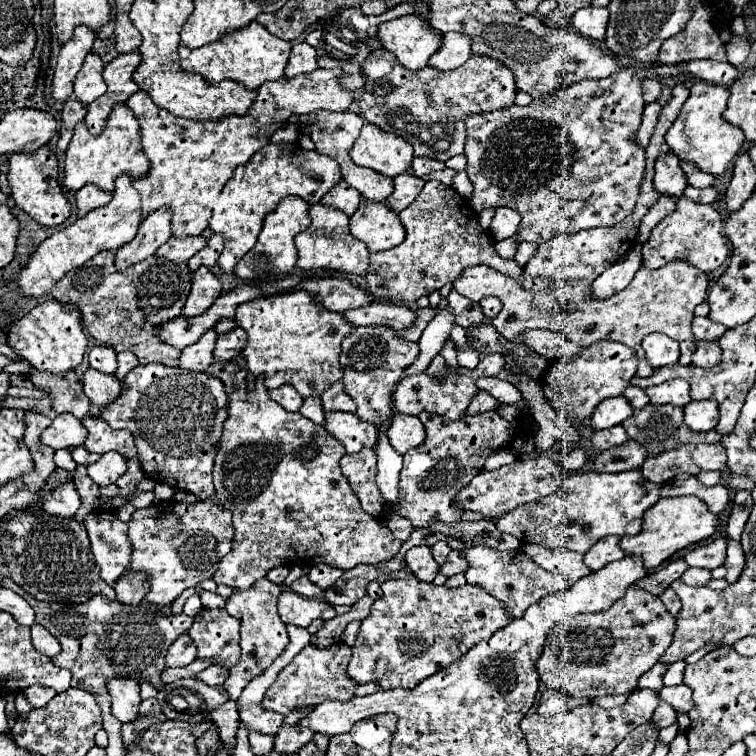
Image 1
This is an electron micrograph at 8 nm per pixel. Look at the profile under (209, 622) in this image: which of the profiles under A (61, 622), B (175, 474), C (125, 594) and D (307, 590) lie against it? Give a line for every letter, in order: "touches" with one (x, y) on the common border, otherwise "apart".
A: touches (191, 625)
B: apart
C: apart
D: apart

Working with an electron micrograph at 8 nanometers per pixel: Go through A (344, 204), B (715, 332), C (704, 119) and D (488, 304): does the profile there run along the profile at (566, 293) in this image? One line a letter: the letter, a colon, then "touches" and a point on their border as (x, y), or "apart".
A: apart
B: touches (691, 329)
C: touches (676, 118)
D: touches (498, 299)

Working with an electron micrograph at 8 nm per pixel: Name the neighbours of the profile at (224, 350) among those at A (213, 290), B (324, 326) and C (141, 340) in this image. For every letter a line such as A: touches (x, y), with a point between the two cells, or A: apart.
A: apart
B: touches (245, 337)
C: apart

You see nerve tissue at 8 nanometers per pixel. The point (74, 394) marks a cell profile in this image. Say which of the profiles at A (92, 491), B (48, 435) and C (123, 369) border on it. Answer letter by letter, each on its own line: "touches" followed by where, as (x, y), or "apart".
A: apart
B: touches (68, 413)
C: apart

